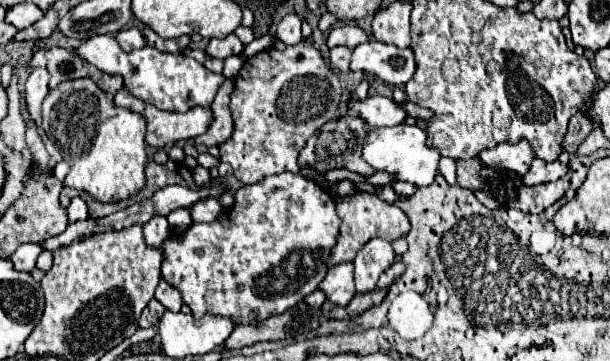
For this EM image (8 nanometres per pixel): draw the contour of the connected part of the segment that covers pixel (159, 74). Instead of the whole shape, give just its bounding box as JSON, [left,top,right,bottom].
[75,34,241,112]

